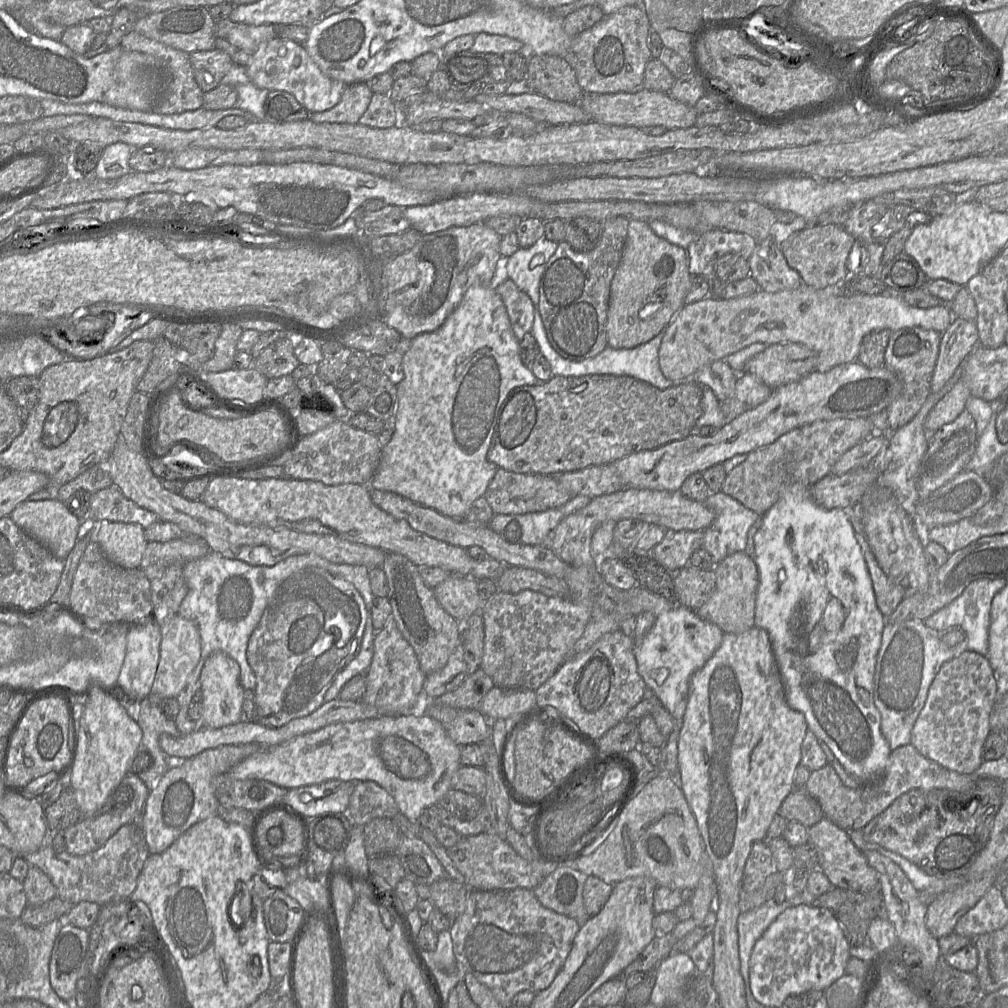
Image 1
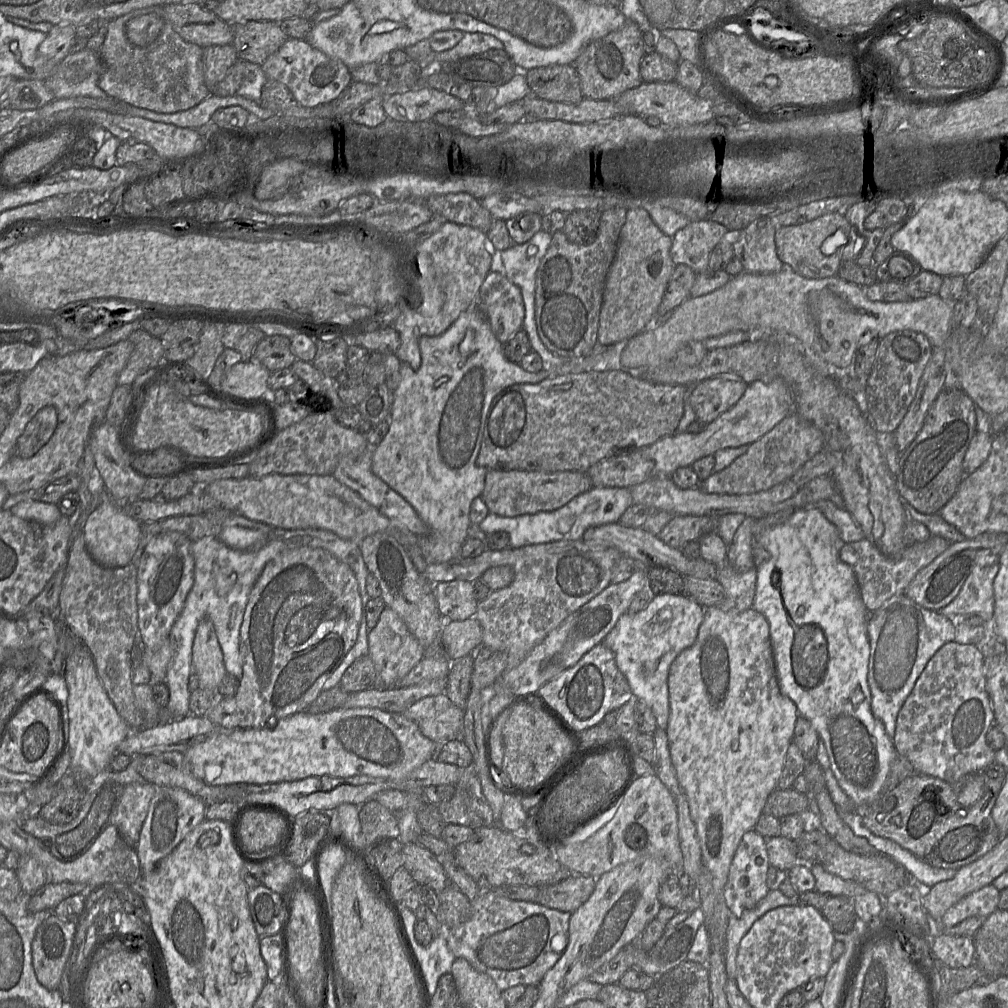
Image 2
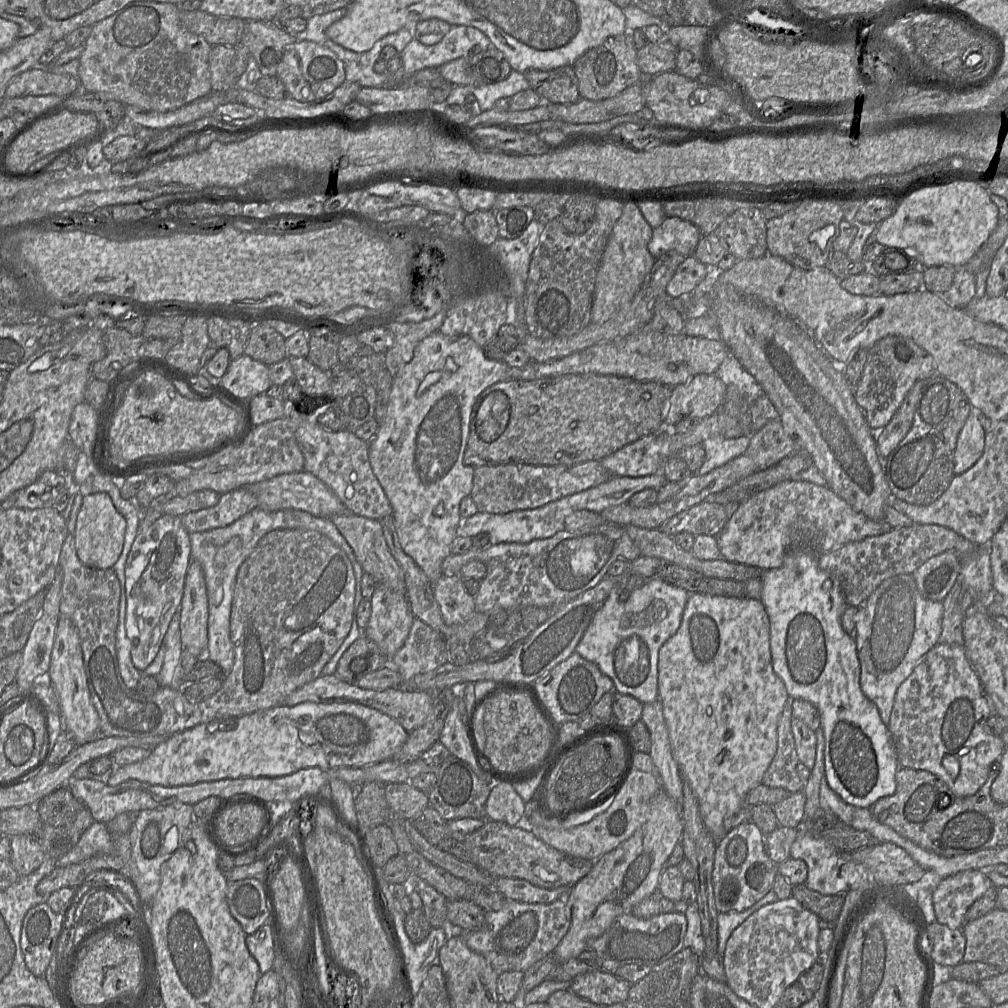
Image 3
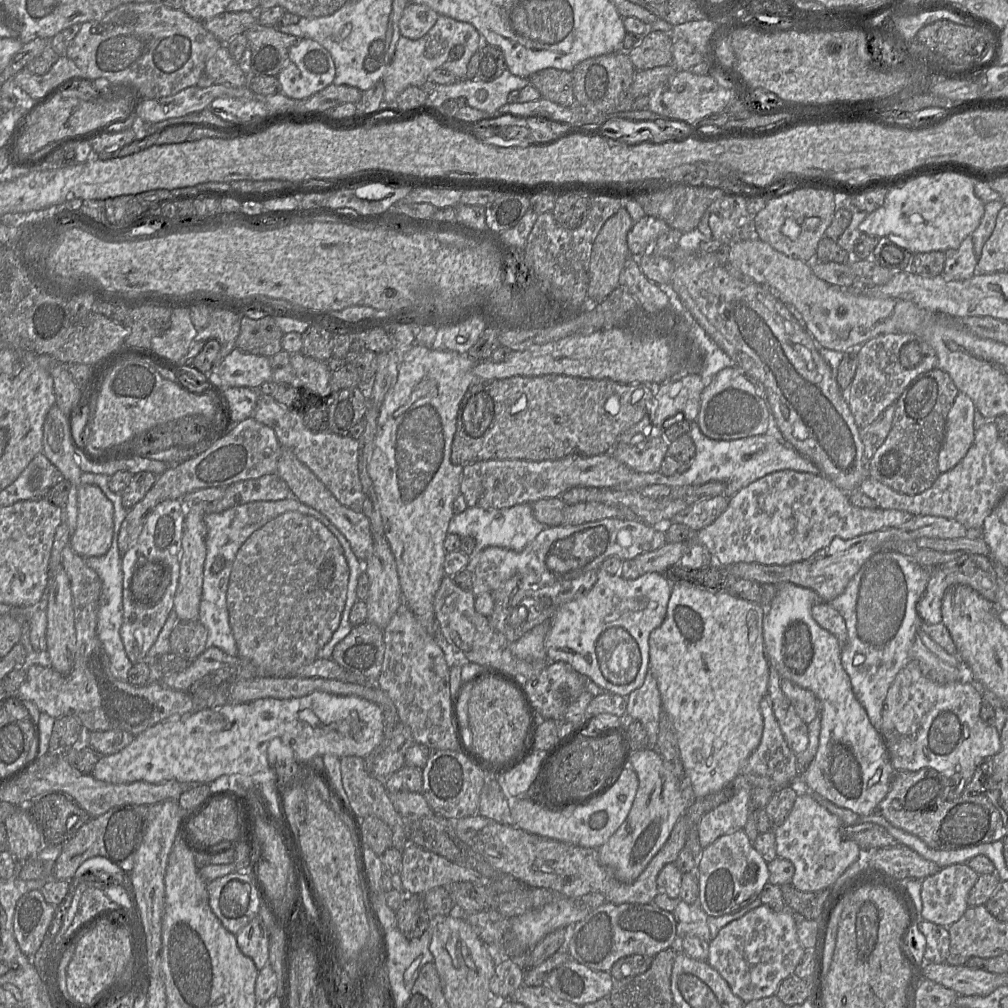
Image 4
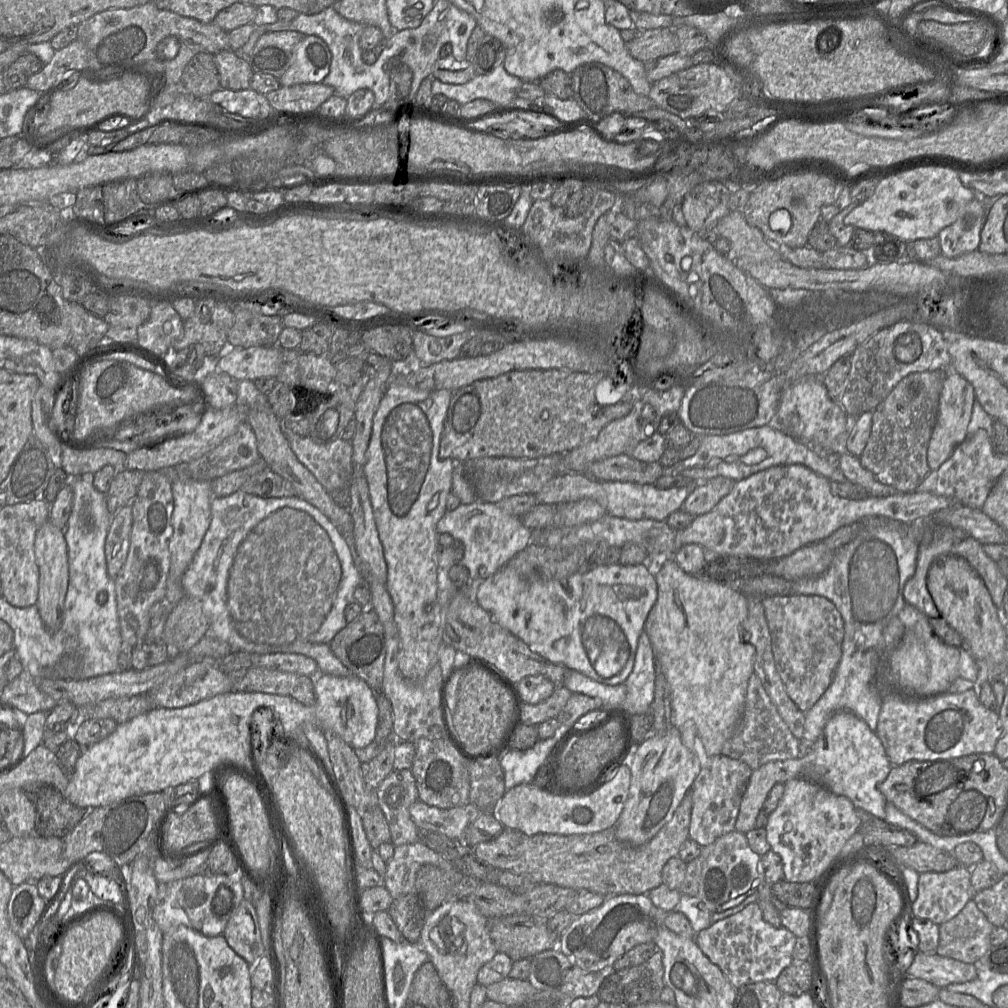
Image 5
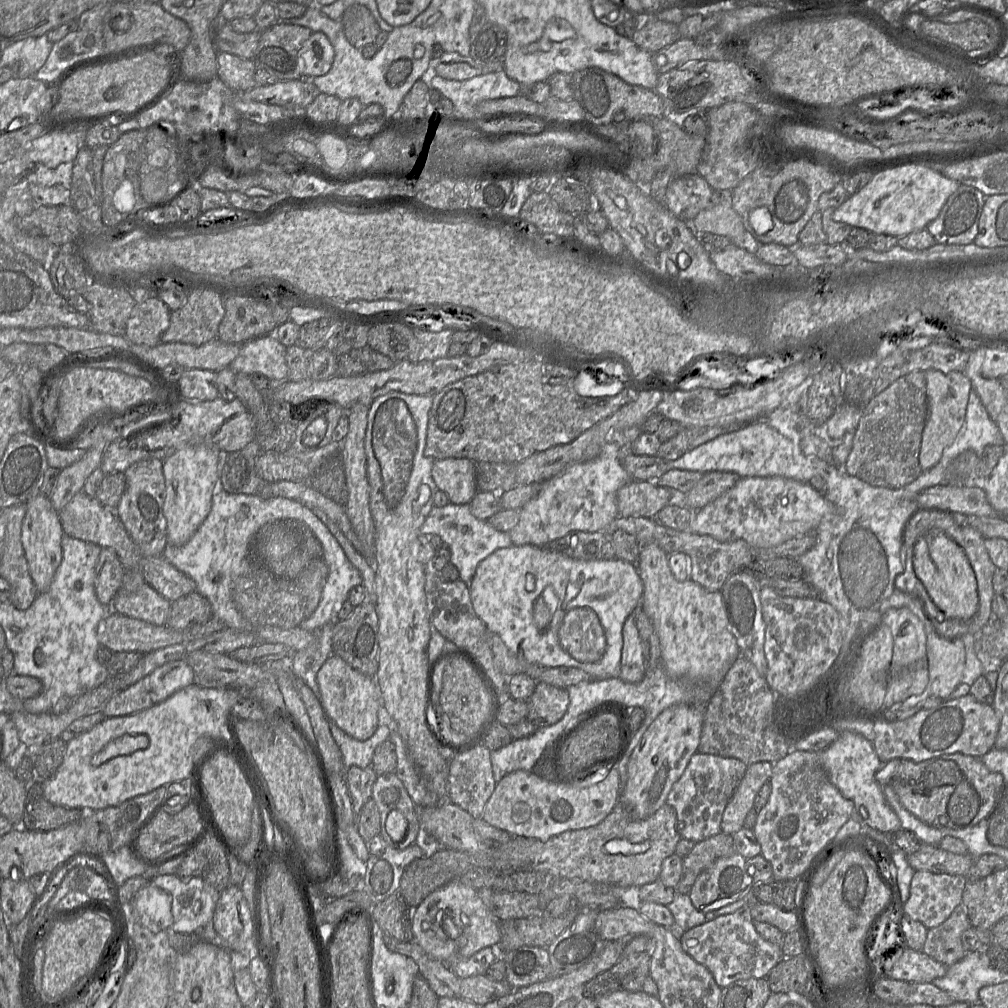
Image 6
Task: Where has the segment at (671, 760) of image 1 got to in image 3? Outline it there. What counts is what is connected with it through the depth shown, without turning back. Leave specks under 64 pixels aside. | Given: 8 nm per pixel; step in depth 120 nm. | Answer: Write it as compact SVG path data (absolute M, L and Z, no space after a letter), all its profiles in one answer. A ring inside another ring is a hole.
M649 578L640 588L630 592L625 601L620 600L622 587L615 586L602 608L595 615L575 649L584 659L595 663L601 672L614 683L615 692L630 695L642 704L658 700L658 654L661 646L678 630L689 593L658 578Z

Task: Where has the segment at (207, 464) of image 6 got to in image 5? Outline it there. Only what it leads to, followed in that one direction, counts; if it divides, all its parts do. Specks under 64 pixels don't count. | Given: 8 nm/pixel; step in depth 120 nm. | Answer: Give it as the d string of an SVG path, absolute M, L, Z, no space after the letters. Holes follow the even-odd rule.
M195 480L174 481L171 487L174 502L172 515L174 531L169 543L171 555L170 578L180 581L210 526L211 502L213 499L212 482Z

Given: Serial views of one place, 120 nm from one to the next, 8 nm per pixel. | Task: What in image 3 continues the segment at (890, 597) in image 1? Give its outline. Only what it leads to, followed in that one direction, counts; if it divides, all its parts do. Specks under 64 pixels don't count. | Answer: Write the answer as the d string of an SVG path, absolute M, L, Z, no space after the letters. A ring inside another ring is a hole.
M913 523L909 527L891 529L819 554L818 564L832 580L838 582L847 606L857 608L882 581L899 574L912 574L931 557L953 550L960 538L963 537L941 525Z

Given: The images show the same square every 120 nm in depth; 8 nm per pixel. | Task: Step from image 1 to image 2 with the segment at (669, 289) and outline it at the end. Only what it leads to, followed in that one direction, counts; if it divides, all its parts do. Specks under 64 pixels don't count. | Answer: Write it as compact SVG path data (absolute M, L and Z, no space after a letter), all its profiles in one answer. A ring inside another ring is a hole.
M642 207L627 210L615 258L606 276L598 327L598 344L610 346L627 341L644 331L656 318L676 264L670 249L672 238L665 235Z

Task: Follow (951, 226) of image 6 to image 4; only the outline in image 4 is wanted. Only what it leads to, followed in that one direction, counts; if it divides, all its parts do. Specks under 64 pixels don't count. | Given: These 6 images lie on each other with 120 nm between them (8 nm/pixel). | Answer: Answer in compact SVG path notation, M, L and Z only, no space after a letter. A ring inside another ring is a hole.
M972 235L967 236L957 249L945 251L946 260L942 276L946 280L961 281L977 273L977 258Z

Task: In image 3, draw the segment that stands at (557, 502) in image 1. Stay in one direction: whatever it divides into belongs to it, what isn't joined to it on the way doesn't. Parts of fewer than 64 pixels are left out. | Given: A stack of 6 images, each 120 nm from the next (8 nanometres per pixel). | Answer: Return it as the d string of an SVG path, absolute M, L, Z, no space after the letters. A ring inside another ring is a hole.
M598 460L575 465L507 463L474 468L470 496L477 505L478 511L495 514L538 508L565 496L598 486L612 477Z

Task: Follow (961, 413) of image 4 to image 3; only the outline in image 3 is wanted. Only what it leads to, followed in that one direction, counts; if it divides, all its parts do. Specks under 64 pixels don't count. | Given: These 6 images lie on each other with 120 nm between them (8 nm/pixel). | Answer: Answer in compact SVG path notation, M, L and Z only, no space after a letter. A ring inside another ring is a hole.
M973 406L961 429L954 452L954 473L959 475L970 469L983 455L986 431L973 413Z

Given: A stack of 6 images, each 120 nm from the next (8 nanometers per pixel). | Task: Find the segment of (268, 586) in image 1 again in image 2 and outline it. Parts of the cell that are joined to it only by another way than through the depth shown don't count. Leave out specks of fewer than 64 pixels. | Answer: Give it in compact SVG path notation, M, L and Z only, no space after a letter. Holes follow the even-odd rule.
M273 529L271 537L261 548L257 550L239 550L227 546L218 537L206 536L191 542L191 552L194 559L194 581L183 608L168 636L173 656L165 676L165 684L169 690L169 702L166 709L174 719L179 719L190 714L188 679L192 669L192 644L199 622L203 618L211 620L223 653L223 661L227 673L232 674L239 680L243 673L239 652L240 628L250 592L265 565L270 560L282 551L303 546L323 549L341 562L347 564L354 572L358 581L362 602L362 619L357 641L341 664L327 679L323 690L339 686L346 669L358 658L369 655L369 629L364 615L364 608L370 600L366 589L366 578L369 571L358 547L358 542L341 538L333 532L323 529Z

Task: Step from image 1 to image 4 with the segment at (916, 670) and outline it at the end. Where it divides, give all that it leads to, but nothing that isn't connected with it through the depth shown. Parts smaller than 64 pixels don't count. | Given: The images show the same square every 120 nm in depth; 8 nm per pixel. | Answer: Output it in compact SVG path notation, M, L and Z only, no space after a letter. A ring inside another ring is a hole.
M894 550L881 551L871 556L863 564L860 570L850 580L850 582L848 583L847 587L845 588L844 592L841 595L839 595L838 597L836 597L835 599L829 602L824 602L824 601L819 602L819 603L827 603L831 605L842 615L842 617L845 620L847 633L848 633L848 640L847 640L846 645L842 648L842 652L840 655L841 664L849 676L851 687L856 698L865 708L872 725L880 732L881 732L881 725L882 725L882 710L883 710L883 706L884 706L888 691L892 683L894 682L897 674L910 662L910 649L915 639L918 636L918 631L922 629L923 621L921 620L921 618L919 617L917 613L916 605L925 592L927 582L929 580L929 574L930 574L929 568L926 568L918 564L914 560L908 558L907 556L897 551L894 551Z

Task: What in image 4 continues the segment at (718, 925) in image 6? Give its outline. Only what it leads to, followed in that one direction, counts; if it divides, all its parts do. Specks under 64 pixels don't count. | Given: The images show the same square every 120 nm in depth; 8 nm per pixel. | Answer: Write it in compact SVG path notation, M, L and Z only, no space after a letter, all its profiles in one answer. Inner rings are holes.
M761 905L728 923L709 941L709 965L720 973L732 992L744 1002L775 995L780 983L794 974L804 955L805 949L797 936L796 920L789 911L792 909L786 907L786 911L776 913L766 905Z

